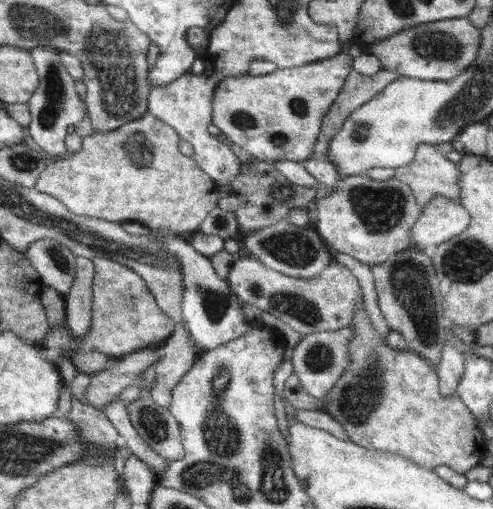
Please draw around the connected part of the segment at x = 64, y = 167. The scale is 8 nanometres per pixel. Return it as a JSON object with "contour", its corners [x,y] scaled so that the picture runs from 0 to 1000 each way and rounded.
{"contour":[[[298,218],[288,230],[274,232],[223,261],[193,257],[168,269],[166,293],[134,308],[105,312],[97,328],[81,340],[71,369],[122,393],[154,422],[241,440],[278,434],[306,452],[381,464],[402,454],[414,428],[440,403],[442,371],[394,310],[365,299],[365,273],[351,250]]]}

